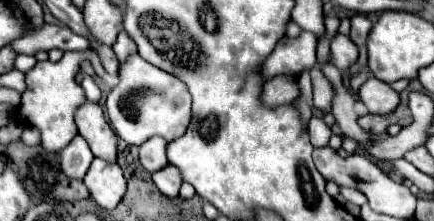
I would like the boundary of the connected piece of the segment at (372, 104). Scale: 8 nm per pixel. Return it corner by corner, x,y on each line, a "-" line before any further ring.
369,78
361,86
359,98
365,104
369,114
389,114
399,104
399,94
389,84
385,84
377,78

